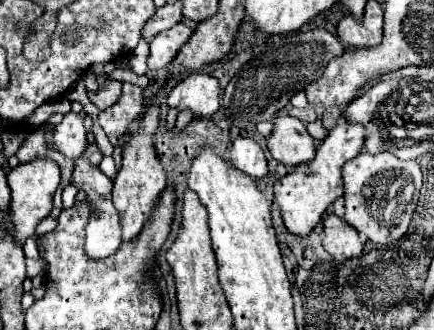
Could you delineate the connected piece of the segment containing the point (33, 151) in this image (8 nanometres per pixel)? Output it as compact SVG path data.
M53 114L37 131L33 131L27 141L21 145L21 149L17 151L17 157L21 159L21 163L31 163L35 159L45 159L47 157L47 145L45 145L45 131L51 124L58 124L64 118L64 114Z

